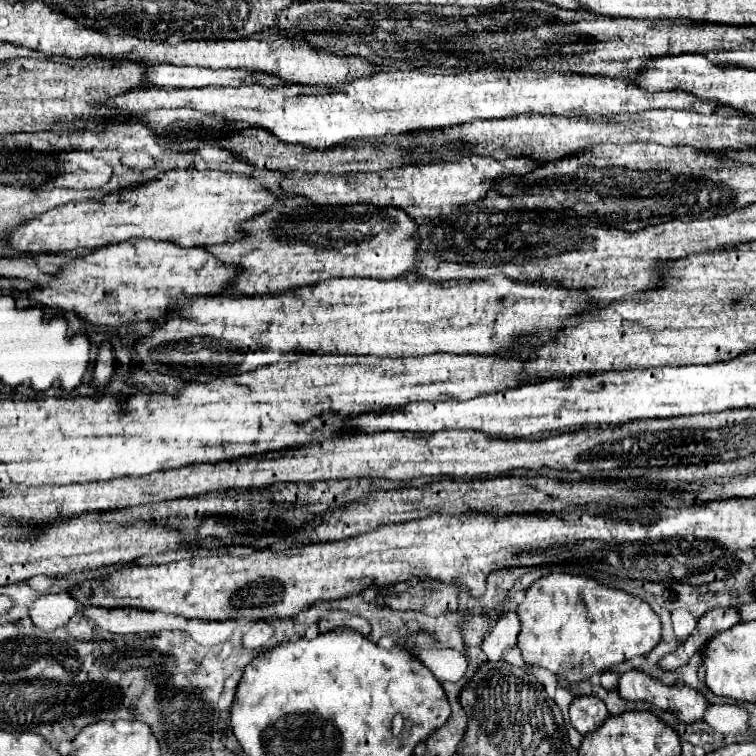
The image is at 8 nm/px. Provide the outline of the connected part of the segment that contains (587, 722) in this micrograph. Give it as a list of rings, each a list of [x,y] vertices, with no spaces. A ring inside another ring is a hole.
[[[594,695],[576,697],[576,701],[572,701],[570,705],[572,727],[582,735],[594,733],[606,721],[606,717],[608,717],[608,709],[604,701]]]

